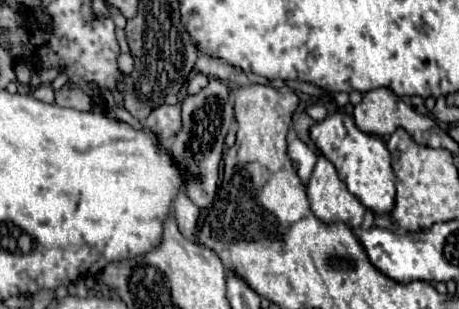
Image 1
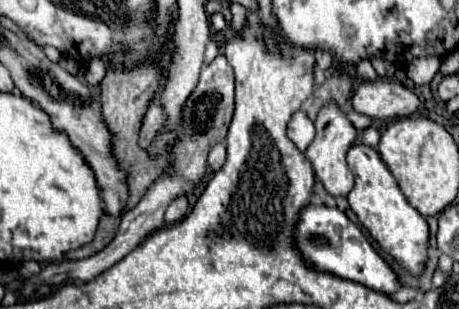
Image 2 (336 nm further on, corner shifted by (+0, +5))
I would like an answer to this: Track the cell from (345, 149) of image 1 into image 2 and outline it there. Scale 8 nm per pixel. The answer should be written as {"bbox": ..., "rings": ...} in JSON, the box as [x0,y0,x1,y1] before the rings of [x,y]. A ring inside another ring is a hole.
{"bbox":[347,144,429,278],"rings":[[[355,144],[347,154],[347,162],[355,176],[355,186],[347,196],[351,210],[377,240],[379,248],[397,260],[411,276],[419,278],[429,260],[429,226],[425,218],[407,202],[377,150],[365,144]]]}

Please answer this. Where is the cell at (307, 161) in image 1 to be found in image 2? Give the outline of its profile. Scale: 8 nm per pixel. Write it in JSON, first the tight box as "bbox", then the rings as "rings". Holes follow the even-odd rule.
{"bbox":[287,112,315,152],"rings":[[[295,112],[289,120],[289,126],[287,126],[287,136],[295,142],[295,146],[305,152],[307,146],[311,144],[311,140],[315,138],[315,126],[313,122],[307,118],[305,112]]]}

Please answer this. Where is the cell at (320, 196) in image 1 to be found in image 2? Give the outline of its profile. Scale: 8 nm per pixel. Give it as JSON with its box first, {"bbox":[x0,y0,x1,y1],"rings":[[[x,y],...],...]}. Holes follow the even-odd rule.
{"bbox":[305,100,357,196],"rings":[[[333,100],[319,108],[317,118],[315,118],[315,128],[317,128],[317,136],[313,138],[313,142],[305,150],[305,156],[313,164],[317,178],[323,182],[325,190],[331,196],[347,196],[353,188],[353,174],[347,168],[347,150],[351,148],[351,144],[357,142],[357,130],[349,122],[347,112]]]}

